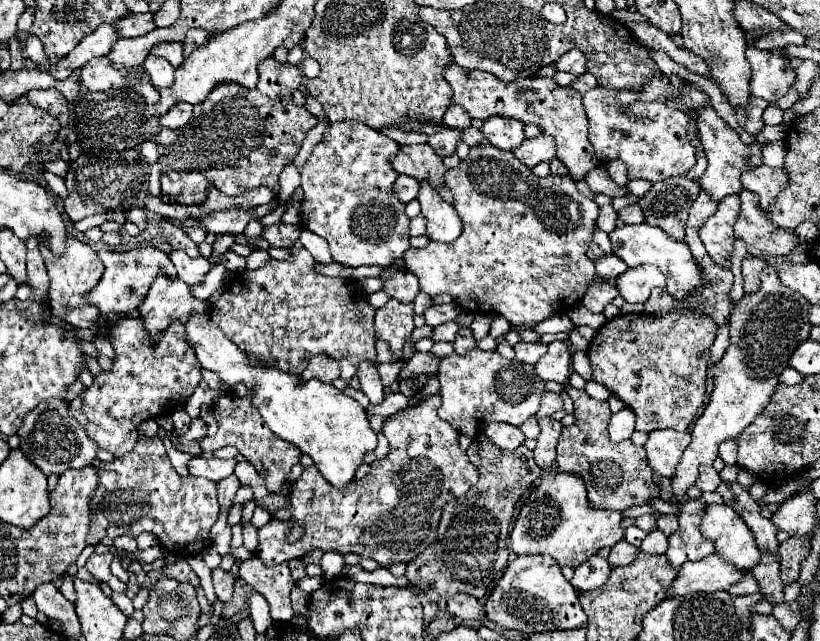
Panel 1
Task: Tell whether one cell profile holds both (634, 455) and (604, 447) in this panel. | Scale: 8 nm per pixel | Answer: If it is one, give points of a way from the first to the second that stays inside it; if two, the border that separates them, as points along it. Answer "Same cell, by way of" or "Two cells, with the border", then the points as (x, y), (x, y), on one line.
Same cell, by way of (619, 457)

